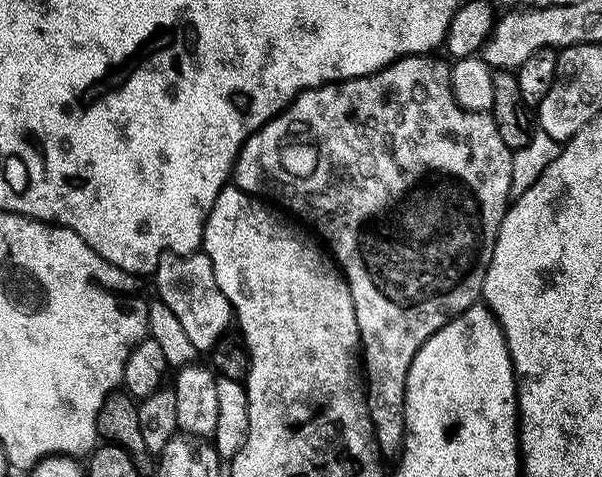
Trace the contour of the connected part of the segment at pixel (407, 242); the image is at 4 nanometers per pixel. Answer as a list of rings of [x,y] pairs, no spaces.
[[[414,55],[400,57],[398,61],[391,62],[367,77],[351,77],[348,81],[331,81],[318,89],[305,89],[284,111],[248,137],[233,165],[231,181],[238,189],[261,199],[274,197],[282,205],[282,210],[290,209],[294,218],[302,217],[306,226],[314,225],[317,228],[316,236],[327,246],[328,252],[335,258],[348,281],[355,319],[361,332],[365,402],[373,424],[373,435],[377,439],[377,448],[382,454],[396,454],[405,440],[407,371],[419,347],[423,347],[425,340],[435,335],[435,331],[439,331],[445,322],[478,304],[483,279],[495,251],[495,239],[505,218],[505,210],[511,204],[509,188],[513,185],[513,153],[509,150],[504,135],[497,130],[498,122],[489,113],[473,113],[458,103],[453,94],[449,71],[450,66],[444,65],[437,55]]]

